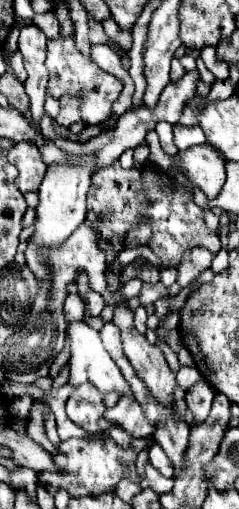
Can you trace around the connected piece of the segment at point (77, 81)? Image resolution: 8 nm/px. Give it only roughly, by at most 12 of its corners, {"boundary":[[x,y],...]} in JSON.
{"boundary":[[72,37],[50,39],[48,95],[84,91],[82,119],[112,113],[122,83],[86,61]]}

